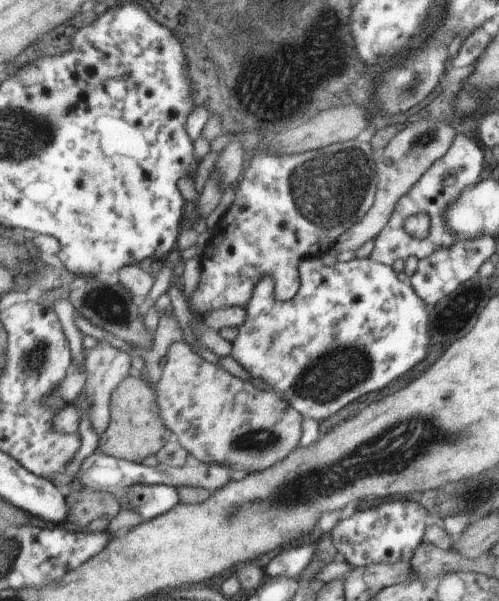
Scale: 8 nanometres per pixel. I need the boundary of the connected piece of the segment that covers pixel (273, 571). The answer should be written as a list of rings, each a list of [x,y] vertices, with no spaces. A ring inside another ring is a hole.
[[[308,539],[306,543],[300,543],[298,546],[290,546],[290,549],[284,549],[282,553],[278,553],[276,557],[272,555],[264,573],[268,574],[270,578],[273,577],[291,577],[298,578],[304,568],[310,563],[317,545],[312,539]]]

